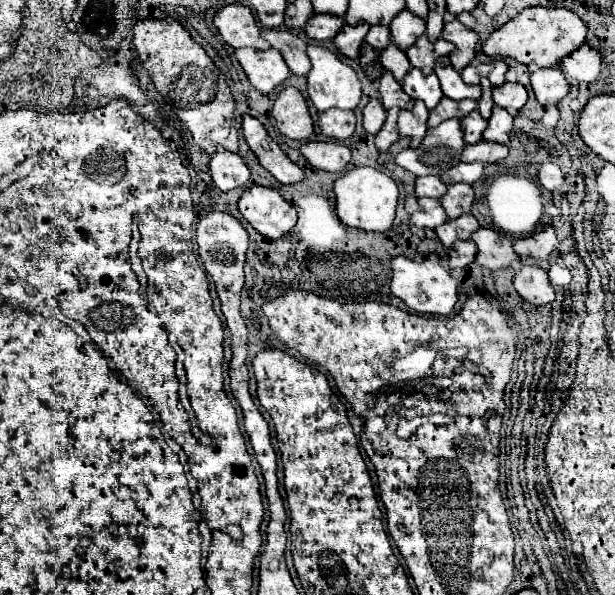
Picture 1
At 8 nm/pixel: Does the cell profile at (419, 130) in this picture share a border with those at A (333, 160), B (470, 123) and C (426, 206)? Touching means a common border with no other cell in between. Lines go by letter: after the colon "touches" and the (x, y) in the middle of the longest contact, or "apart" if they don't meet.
A: apart
B: apart
C: apart

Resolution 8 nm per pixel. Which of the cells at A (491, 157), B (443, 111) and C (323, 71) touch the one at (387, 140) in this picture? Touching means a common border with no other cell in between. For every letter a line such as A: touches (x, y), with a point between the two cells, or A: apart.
A: apart
B: apart
C: apart

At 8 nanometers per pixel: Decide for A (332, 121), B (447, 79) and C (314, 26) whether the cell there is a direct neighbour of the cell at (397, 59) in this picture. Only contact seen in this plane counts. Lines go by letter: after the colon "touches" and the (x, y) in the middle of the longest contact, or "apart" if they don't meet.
A: apart
B: apart
C: apart

